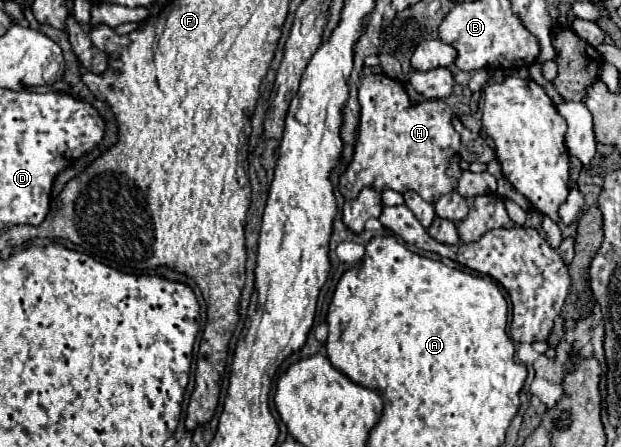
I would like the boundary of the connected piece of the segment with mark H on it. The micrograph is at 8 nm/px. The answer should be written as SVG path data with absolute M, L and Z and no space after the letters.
M379 73L379 75L365 75L359 79L359 105L361 105L361 117L359 117L353 159L339 177L339 191L345 199L357 197L363 187L373 187L377 191L393 189L397 193L415 191L429 203L435 203L445 193L455 191L457 179L461 175L459 135L451 125L453 113L445 101L435 99L435 101L423 101L417 107L409 107L409 99L403 85Z

